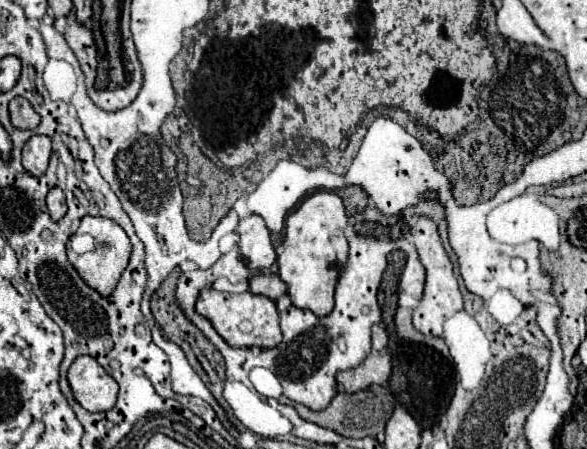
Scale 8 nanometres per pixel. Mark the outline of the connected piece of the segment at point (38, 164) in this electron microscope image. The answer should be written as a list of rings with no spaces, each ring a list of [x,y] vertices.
[[[32,136],[22,148],[22,166],[30,176],[42,176],[48,168],[48,160],[52,154],[48,136]]]

